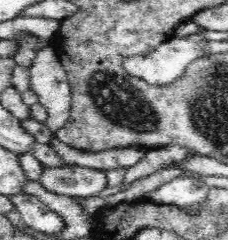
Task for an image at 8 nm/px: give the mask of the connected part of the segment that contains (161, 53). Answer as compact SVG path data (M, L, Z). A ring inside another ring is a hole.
M200 32L182 37L173 36L169 40L162 42L154 51L128 56L122 62L122 67L130 75L139 77L150 85L168 85L182 76L189 63L192 63L194 59L198 59L198 57L204 55L204 52L202 52L204 43L207 43L207 40Z

